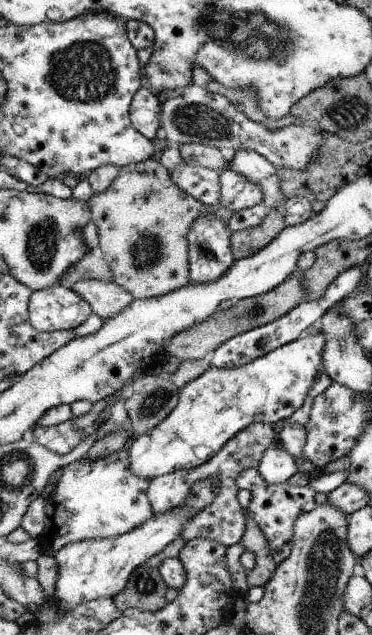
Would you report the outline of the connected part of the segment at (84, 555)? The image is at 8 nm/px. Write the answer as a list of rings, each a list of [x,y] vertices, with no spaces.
[[[215,478],[202,480],[189,491],[187,503],[182,508],[173,509],[165,514],[155,514],[148,522],[129,531],[128,534],[72,542],[64,547],[55,555],[59,563],[59,580],[54,597],[57,607],[69,612],[86,602],[98,598],[113,598],[116,594],[120,594],[137,567],[160,553],[172,540],[176,540],[184,530],[185,523],[189,522],[194,514],[201,513],[202,509],[210,505],[216,499],[218,492],[219,484]]]

